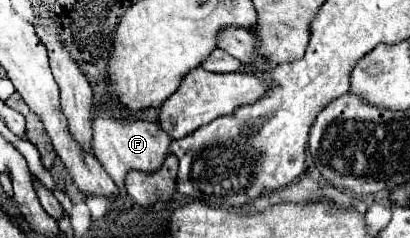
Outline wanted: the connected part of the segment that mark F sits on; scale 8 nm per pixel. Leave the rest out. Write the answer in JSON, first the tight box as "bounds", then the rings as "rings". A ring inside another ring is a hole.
{"bounds":[93,112,171,200],"rings":[[[95,112],[93,118],[93,150],[95,158],[101,162],[101,166],[107,170],[107,174],[113,178],[113,182],[119,186],[121,196],[125,200],[125,176],[131,170],[137,172],[157,172],[157,168],[163,164],[165,156],[169,154],[171,136],[163,132],[157,124],[147,120],[121,120],[113,118],[109,112]]]}

